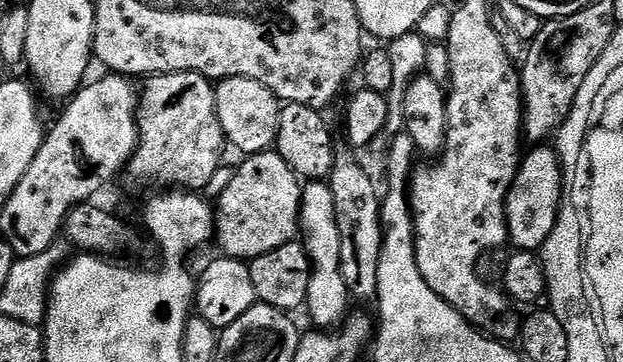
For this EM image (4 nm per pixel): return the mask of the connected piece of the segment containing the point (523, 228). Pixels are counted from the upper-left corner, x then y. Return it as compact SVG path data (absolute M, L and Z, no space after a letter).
M537 146L522 157L517 176L507 193L508 239L514 249L540 251L559 219L563 196L563 173L558 153L549 146Z

